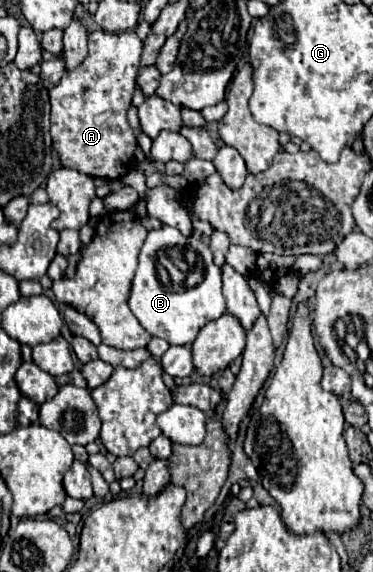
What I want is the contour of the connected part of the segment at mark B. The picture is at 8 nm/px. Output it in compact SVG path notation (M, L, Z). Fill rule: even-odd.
M163 226L161 230L151 230L139 254L139 268L135 272L133 290L129 296L129 308L139 320L139 324L151 336L159 336L169 344L181 344L181 346L191 344L207 322L217 320L221 314L225 314L225 298L221 294L221 270L213 264L213 254L209 246L199 236L185 238L177 228L171 226ZM173 246L193 248L199 258L199 262L187 274L189 278L185 278L179 284L175 284L169 274L161 274L157 270L157 254Z

